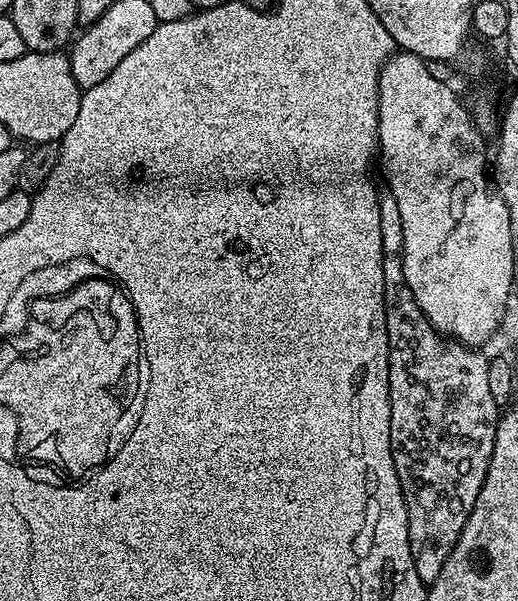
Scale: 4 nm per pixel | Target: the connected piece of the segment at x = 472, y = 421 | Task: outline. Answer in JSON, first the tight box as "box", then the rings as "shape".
{"box":[379,193,501,585],"shape":[[[389,193],[379,196],[379,208],[381,209],[381,249],[383,250],[383,280],[385,281],[385,329],[387,330],[387,368],[389,369],[389,425],[391,426],[391,452],[393,461],[397,469],[397,477],[401,481],[401,489],[405,497],[405,509],[407,510],[407,520],[409,521],[409,549],[413,553],[413,569],[417,569],[417,577],[424,585],[430,585],[441,573],[441,565],[453,551],[453,545],[461,537],[461,529],[465,529],[465,521],[469,521],[469,513],[477,501],[477,493],[481,493],[481,485],[485,485],[485,473],[489,469],[489,457],[493,457],[493,441],[501,407],[494,403],[492,394],[489,393],[488,356],[479,349],[464,347],[463,344],[455,342],[439,334],[433,329],[433,325],[421,313],[417,301],[413,301],[413,293],[405,281],[403,272],[403,234],[401,233],[401,212],[397,209],[397,201]]]}

